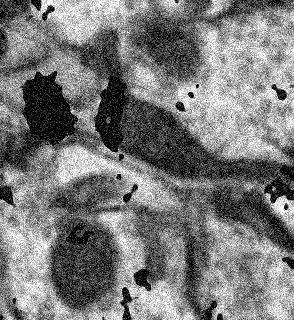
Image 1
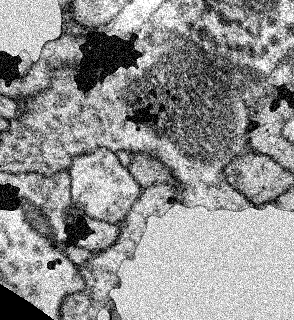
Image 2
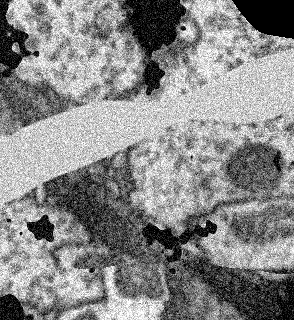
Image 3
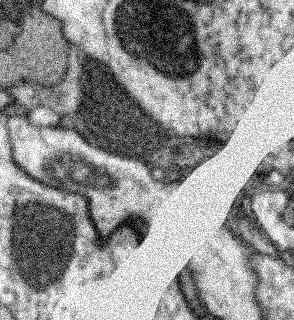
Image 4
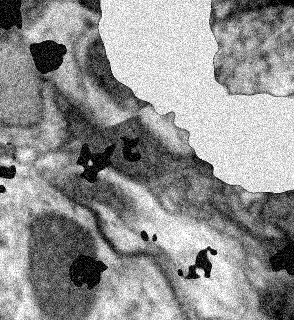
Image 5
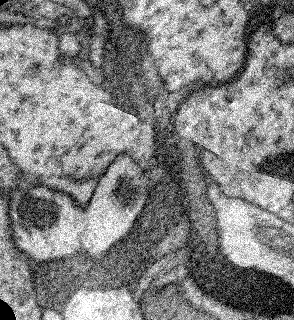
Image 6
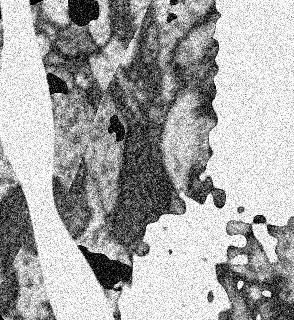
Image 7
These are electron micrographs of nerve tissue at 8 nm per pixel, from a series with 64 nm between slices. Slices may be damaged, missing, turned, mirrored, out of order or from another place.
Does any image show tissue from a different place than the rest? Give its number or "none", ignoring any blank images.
2

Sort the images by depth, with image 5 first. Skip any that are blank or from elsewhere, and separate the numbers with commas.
5, 4, 7, 1, 6, 3

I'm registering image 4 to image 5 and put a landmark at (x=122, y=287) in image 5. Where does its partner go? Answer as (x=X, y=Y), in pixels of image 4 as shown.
(x=94, y=257)

